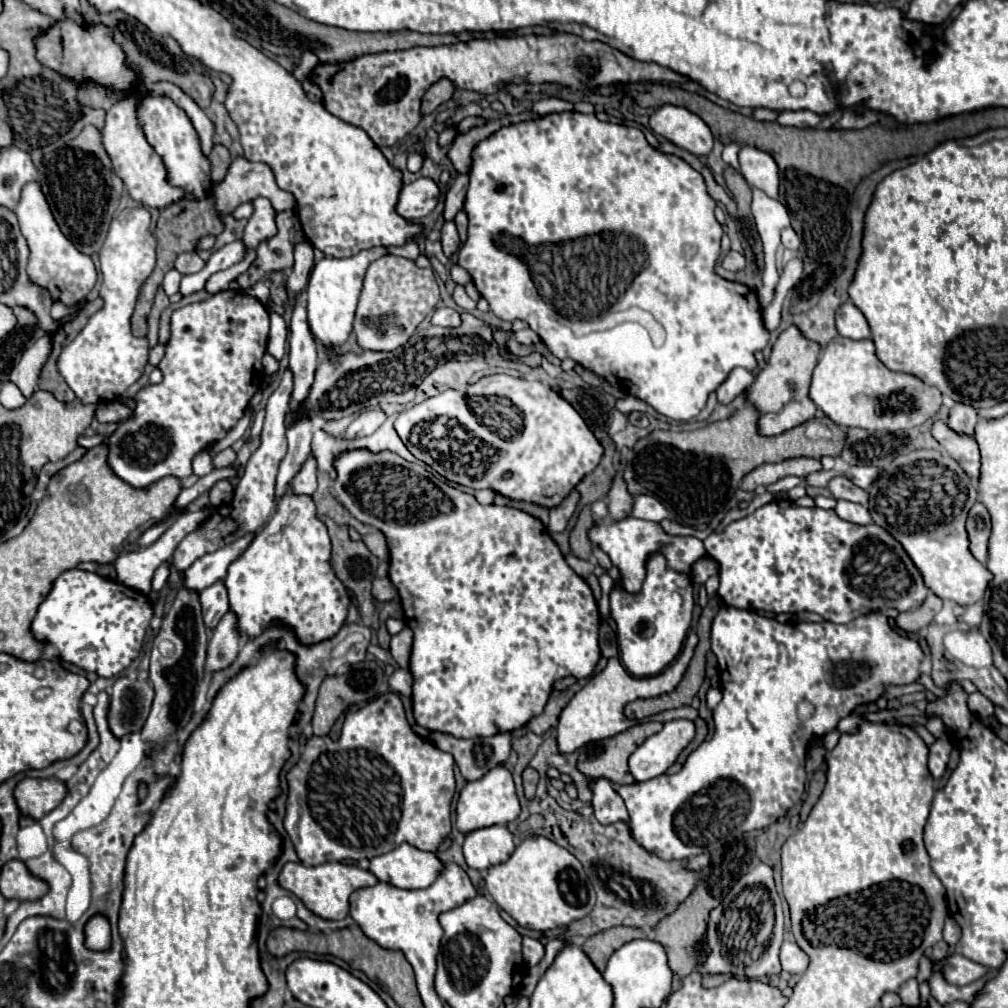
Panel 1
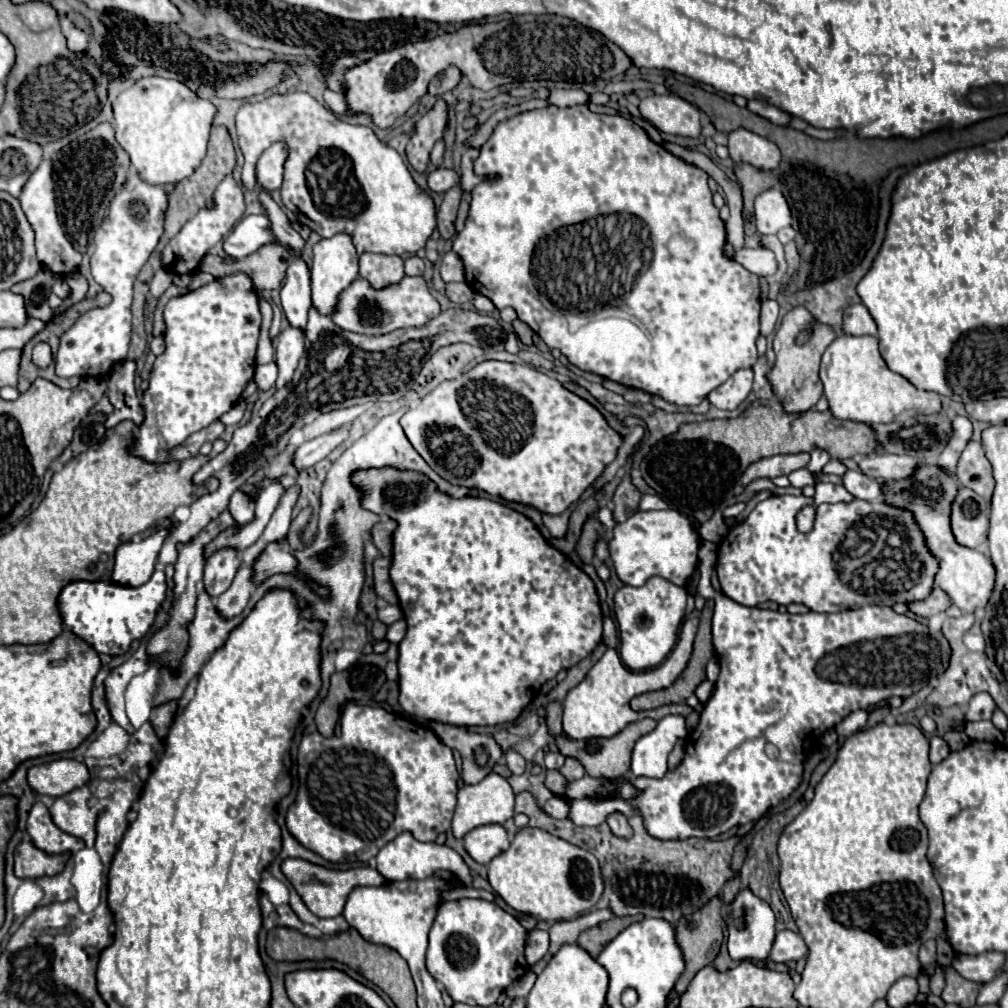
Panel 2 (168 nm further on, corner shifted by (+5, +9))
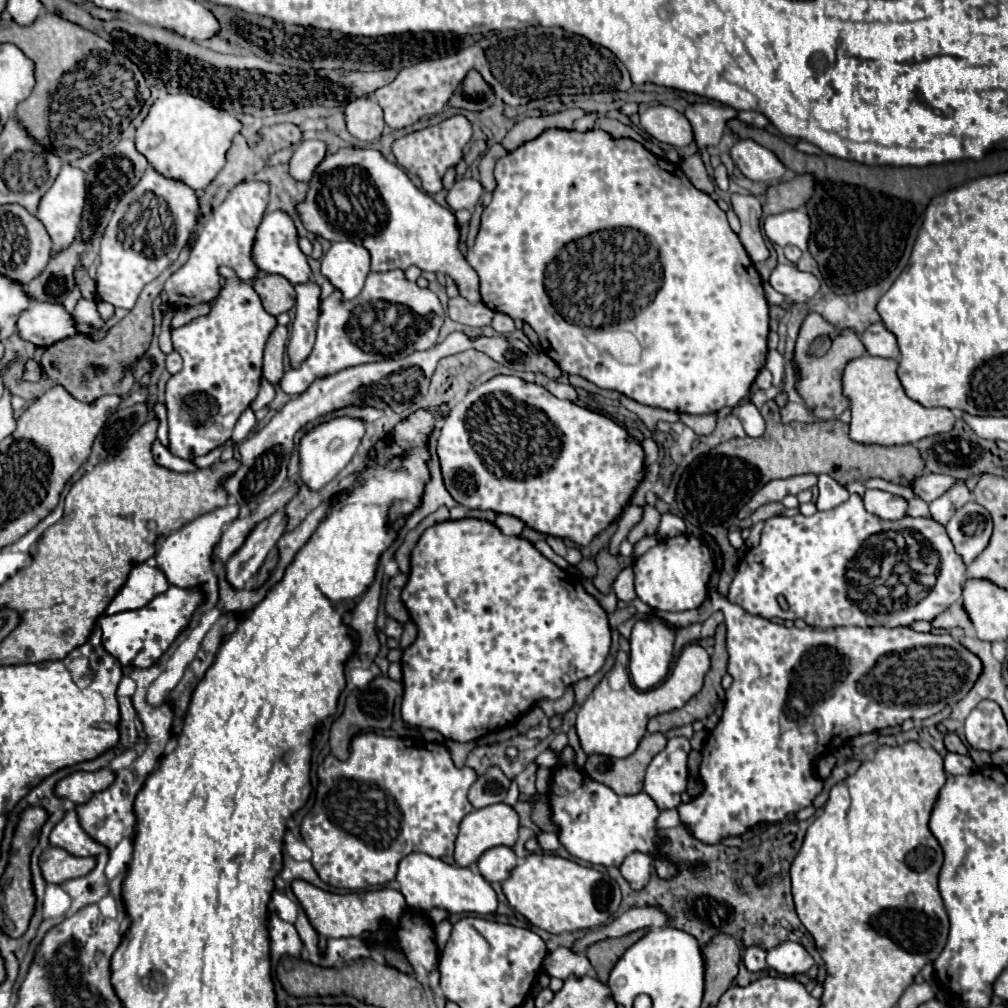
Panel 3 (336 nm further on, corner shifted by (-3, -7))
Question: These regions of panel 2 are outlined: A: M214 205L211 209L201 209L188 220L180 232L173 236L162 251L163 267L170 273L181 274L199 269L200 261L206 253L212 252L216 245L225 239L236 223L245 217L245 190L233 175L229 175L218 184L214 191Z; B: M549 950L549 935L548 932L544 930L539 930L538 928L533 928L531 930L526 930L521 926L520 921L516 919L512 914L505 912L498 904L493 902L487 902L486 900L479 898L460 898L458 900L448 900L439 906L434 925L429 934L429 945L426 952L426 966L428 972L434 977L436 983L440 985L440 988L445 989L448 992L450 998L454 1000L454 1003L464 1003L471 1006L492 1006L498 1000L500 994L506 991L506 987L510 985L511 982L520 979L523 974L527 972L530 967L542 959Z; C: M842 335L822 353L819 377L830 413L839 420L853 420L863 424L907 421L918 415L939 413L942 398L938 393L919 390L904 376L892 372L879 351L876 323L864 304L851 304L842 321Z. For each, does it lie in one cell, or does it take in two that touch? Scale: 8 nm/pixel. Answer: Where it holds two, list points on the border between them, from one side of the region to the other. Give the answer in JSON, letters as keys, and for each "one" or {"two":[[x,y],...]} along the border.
{"A":"one","B":{"two":[[528,930],[524,943],[524,958],[529,967]]},"C":{"two":[[843,333],[860,335],[876,336]]}}

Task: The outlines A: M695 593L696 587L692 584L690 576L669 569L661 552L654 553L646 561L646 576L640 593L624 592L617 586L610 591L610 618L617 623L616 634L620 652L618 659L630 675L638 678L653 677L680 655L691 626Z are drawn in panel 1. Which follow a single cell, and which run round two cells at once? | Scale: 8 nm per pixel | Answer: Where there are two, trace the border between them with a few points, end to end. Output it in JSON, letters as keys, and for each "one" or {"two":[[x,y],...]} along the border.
{"A":"one"}

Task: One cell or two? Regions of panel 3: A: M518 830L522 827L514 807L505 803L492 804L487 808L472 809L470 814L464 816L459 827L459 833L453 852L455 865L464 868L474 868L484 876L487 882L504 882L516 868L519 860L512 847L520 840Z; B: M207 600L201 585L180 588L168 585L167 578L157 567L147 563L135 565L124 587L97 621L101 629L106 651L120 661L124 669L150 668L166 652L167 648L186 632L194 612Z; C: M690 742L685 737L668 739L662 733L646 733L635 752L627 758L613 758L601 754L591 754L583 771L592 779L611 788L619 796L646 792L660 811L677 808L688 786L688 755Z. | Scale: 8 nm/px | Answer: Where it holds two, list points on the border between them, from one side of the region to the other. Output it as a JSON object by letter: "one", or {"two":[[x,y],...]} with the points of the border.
{"A":{"two":[[511,847],[508,845],[490,847],[476,861],[475,866]]},"B":{"two":[[168,585],[164,591],[158,593],[137,609],[104,615]]},"C":{"two":[[667,740],[666,745],[646,766],[642,782],[643,790]]}}

